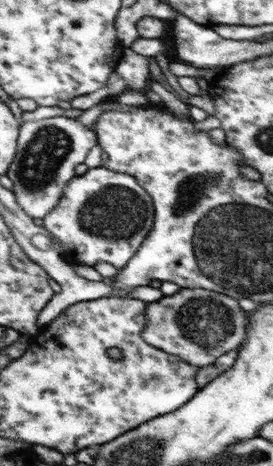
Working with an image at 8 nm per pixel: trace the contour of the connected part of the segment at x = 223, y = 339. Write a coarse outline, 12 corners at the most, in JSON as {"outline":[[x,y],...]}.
{"outline":[[180,288],[146,304],[143,341],[195,368],[247,342],[250,313]]}

